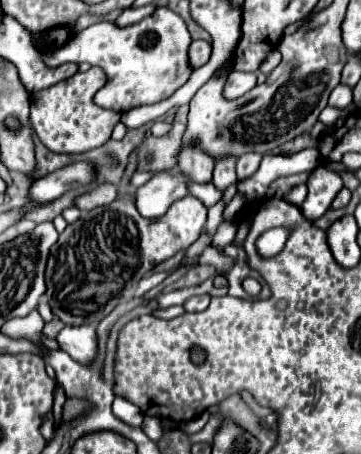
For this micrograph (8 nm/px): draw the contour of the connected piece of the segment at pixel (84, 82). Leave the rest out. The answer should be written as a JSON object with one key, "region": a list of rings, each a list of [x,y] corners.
{"region":[[[89,68],[83,74],[75,74],[67,80],[55,84],[43,92],[33,94],[31,102],[31,122],[39,140],[53,152],[77,154],[103,146],[119,122],[121,114],[115,110],[105,110],[93,104],[95,92],[107,84],[107,76],[101,68]]]}

